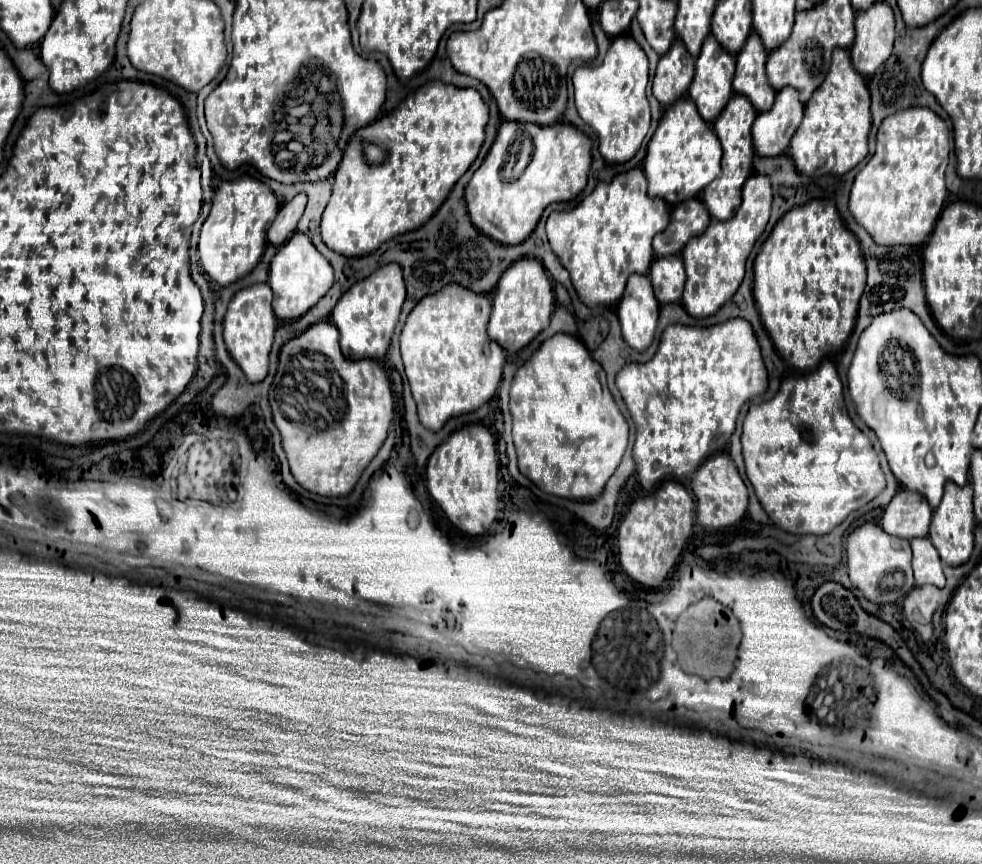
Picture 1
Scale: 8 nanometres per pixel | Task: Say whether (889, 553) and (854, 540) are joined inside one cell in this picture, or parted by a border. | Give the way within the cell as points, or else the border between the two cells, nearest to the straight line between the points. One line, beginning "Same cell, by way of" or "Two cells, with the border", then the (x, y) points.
Same cell, by way of (880, 553)

